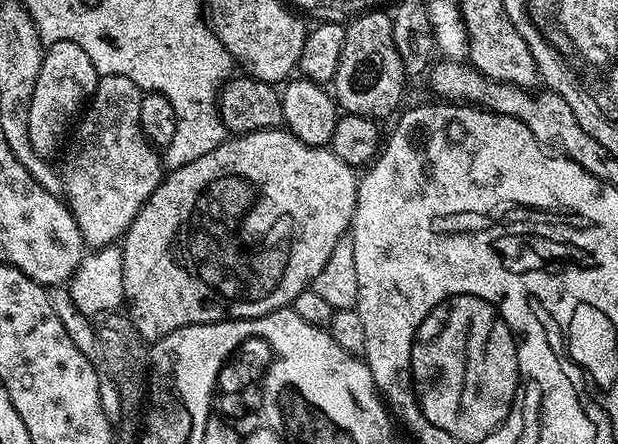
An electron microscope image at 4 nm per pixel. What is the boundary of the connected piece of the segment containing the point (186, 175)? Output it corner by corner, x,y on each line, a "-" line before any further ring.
284,128
242,133
225,140
219,147
215,147
215,151
199,155
195,163
187,163
183,167
166,172
157,190
146,199
144,207
129,224
129,230
125,233
123,244
120,246
124,304
127,306
127,316
136,327
137,334
148,343
163,339
171,331
188,325
209,325
212,321
265,317
277,309
292,306
295,295
312,286
316,276
330,259
331,253
335,251
335,245
339,243
341,237
350,232
353,212
357,206
359,180
358,174
353,173
356,173
354,166
343,163
343,159
339,159
339,155
335,155
332,148
303,143
294,133

